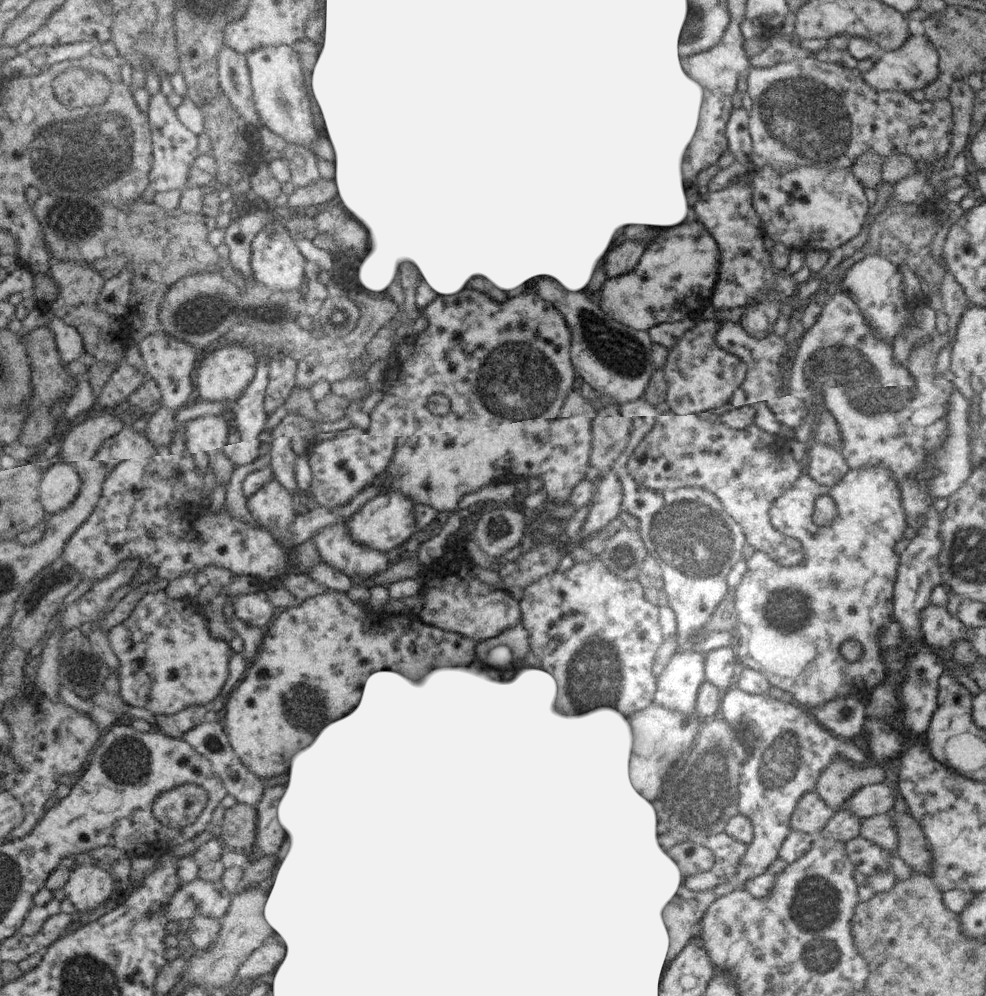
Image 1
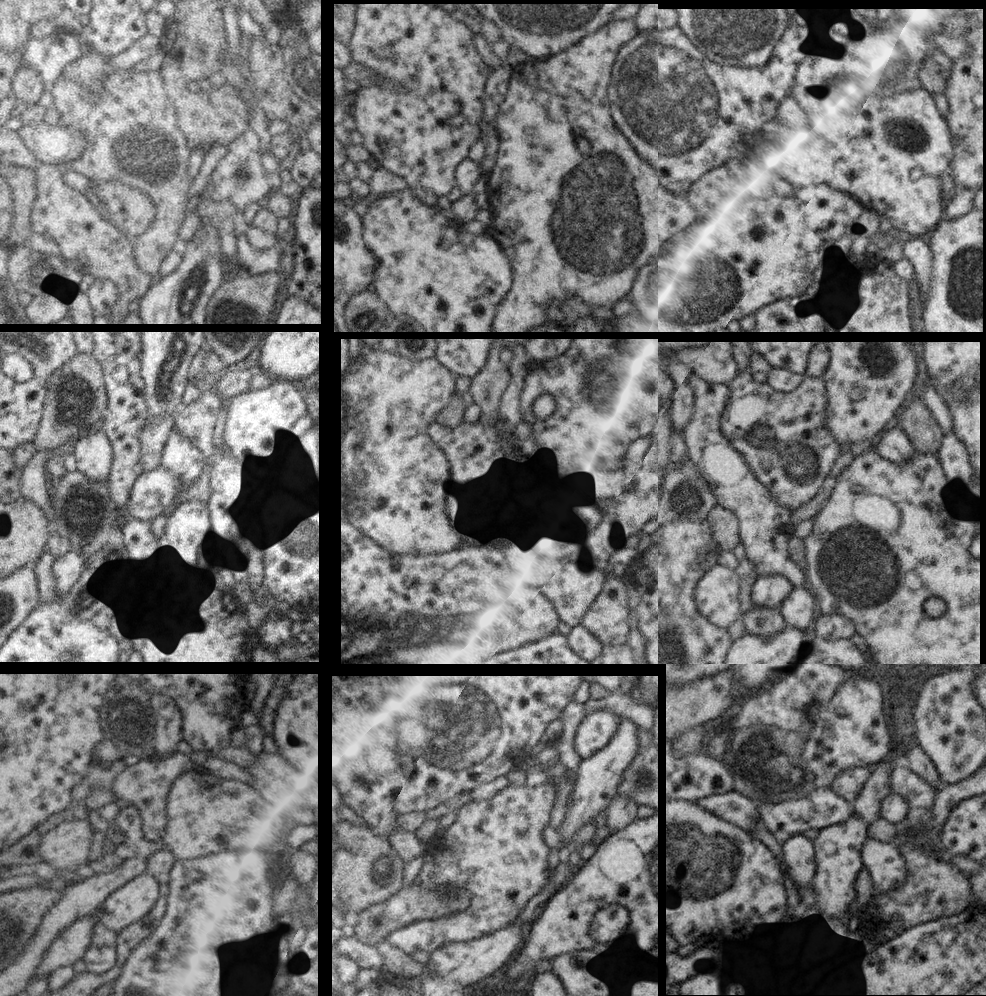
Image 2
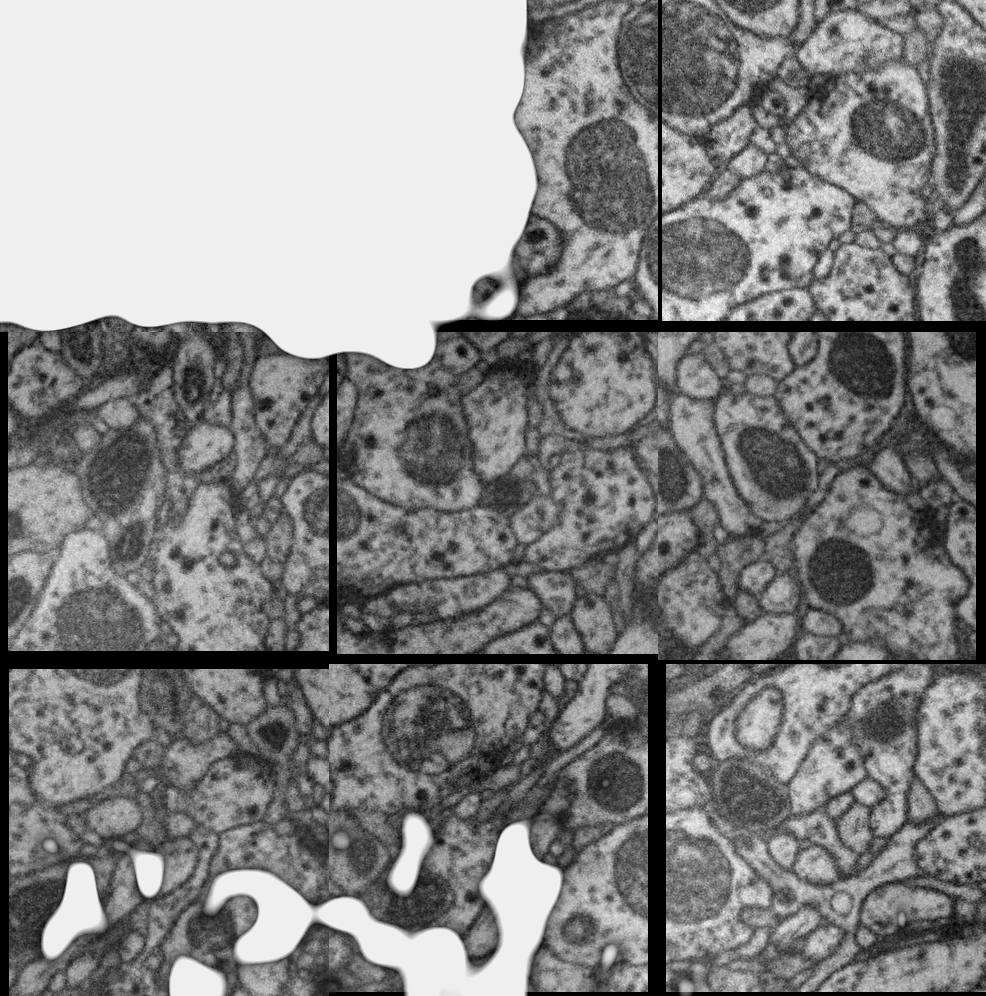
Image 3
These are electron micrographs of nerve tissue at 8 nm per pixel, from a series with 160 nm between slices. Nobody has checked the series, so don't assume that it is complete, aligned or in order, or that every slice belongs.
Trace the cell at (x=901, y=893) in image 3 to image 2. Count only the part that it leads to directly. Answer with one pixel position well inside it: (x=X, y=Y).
(x=885, y=863)

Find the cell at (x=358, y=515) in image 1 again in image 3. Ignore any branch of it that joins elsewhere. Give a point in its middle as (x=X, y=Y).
(x=497, y=413)

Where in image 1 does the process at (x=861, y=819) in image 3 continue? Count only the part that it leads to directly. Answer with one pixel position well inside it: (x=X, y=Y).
(x=811, y=814)

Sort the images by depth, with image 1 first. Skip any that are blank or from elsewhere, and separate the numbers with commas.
1, 2, 3

